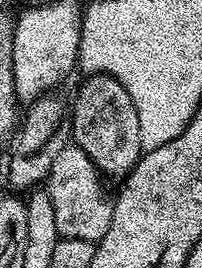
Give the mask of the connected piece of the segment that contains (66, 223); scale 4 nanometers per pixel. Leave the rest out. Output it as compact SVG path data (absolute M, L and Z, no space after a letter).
M68 143L59 152L57 159L53 159L45 188L49 199L53 199L53 216L60 238L85 239L98 243L105 231L109 231L113 201L110 196L107 198L102 183L104 184L101 173L91 162L89 155L85 155L85 151L78 149L74 143Z

